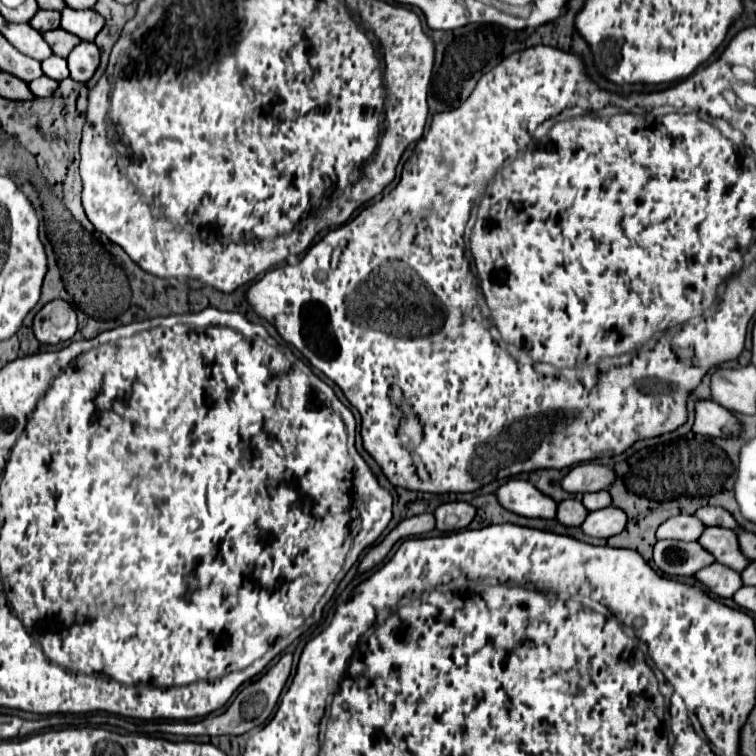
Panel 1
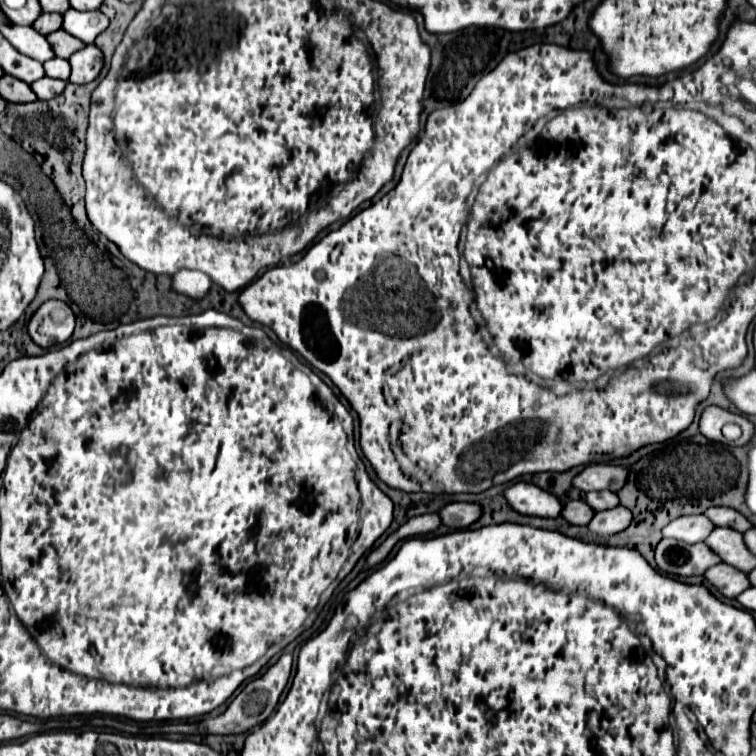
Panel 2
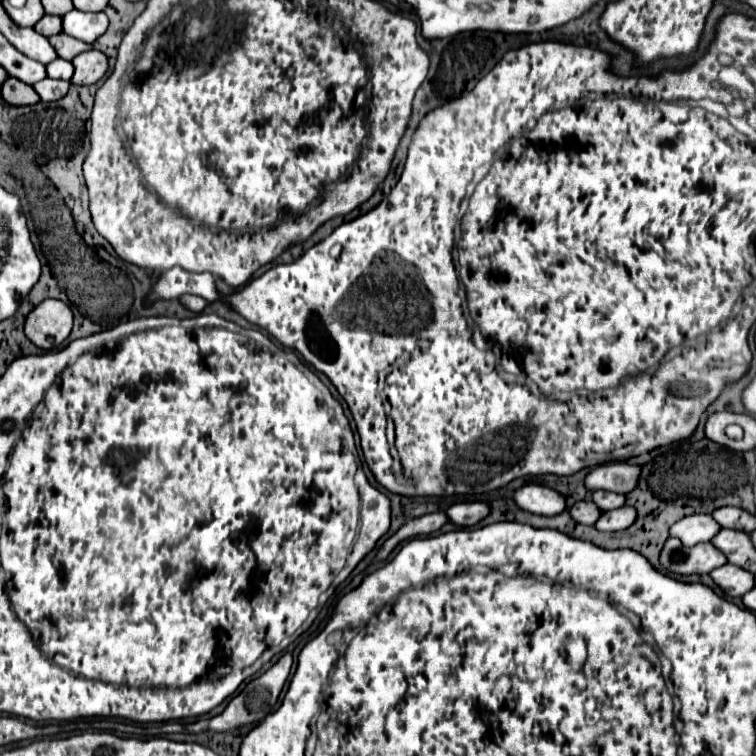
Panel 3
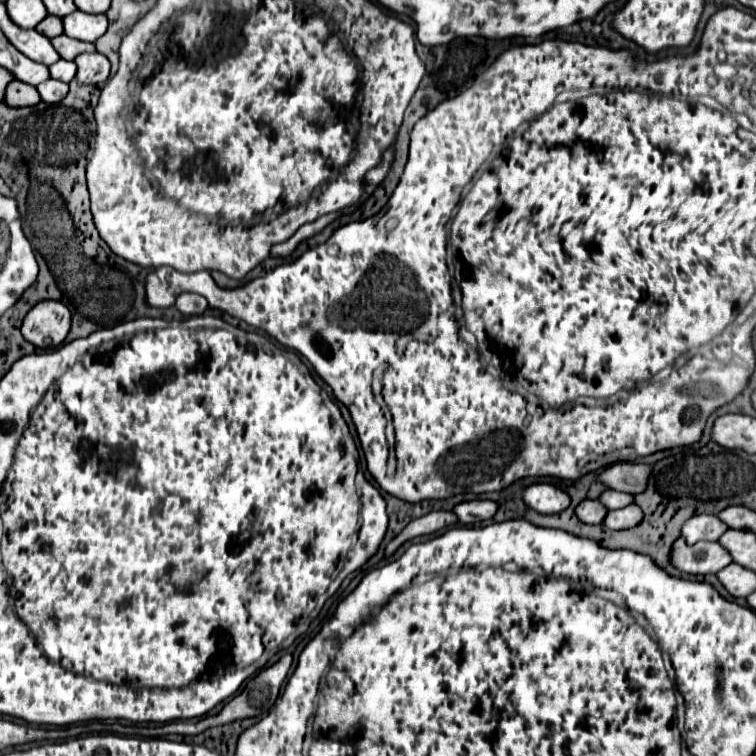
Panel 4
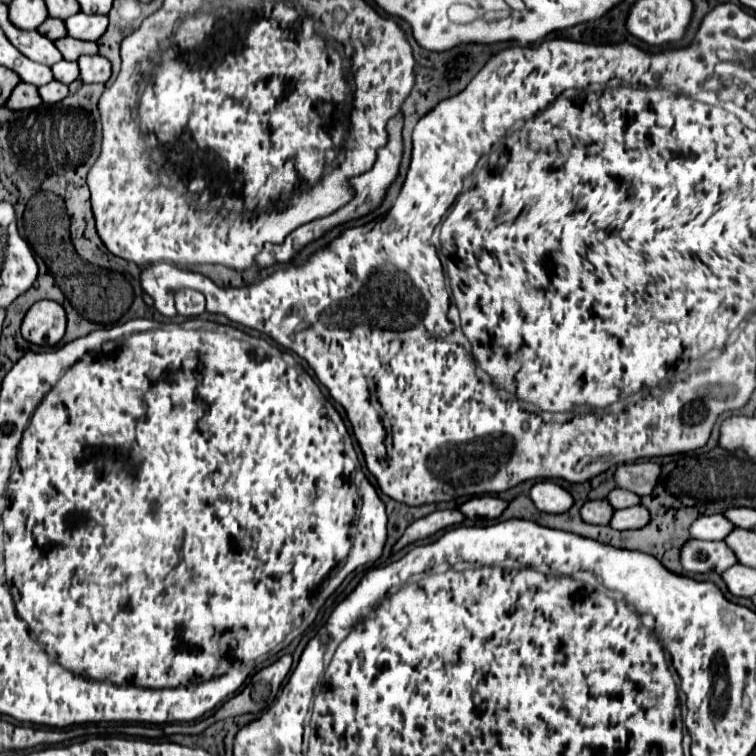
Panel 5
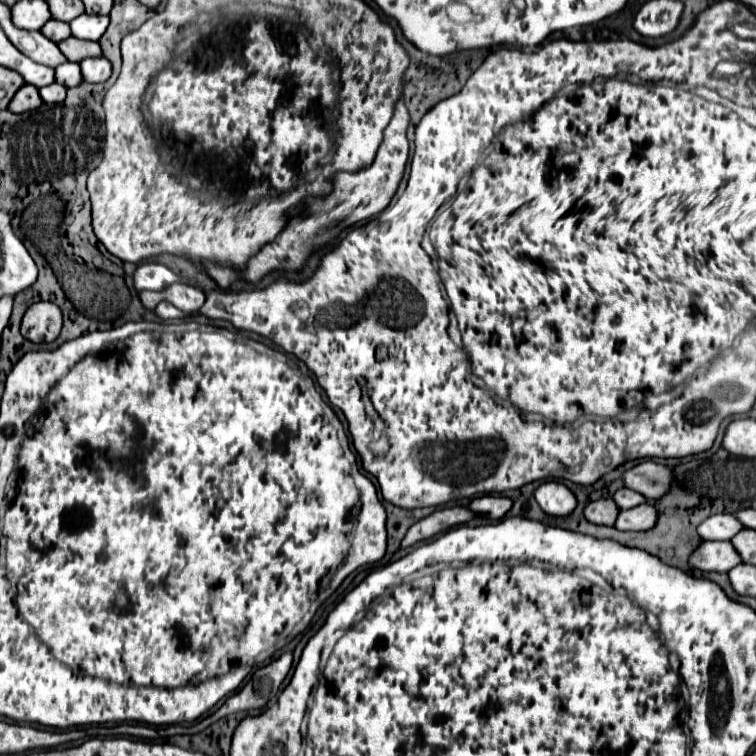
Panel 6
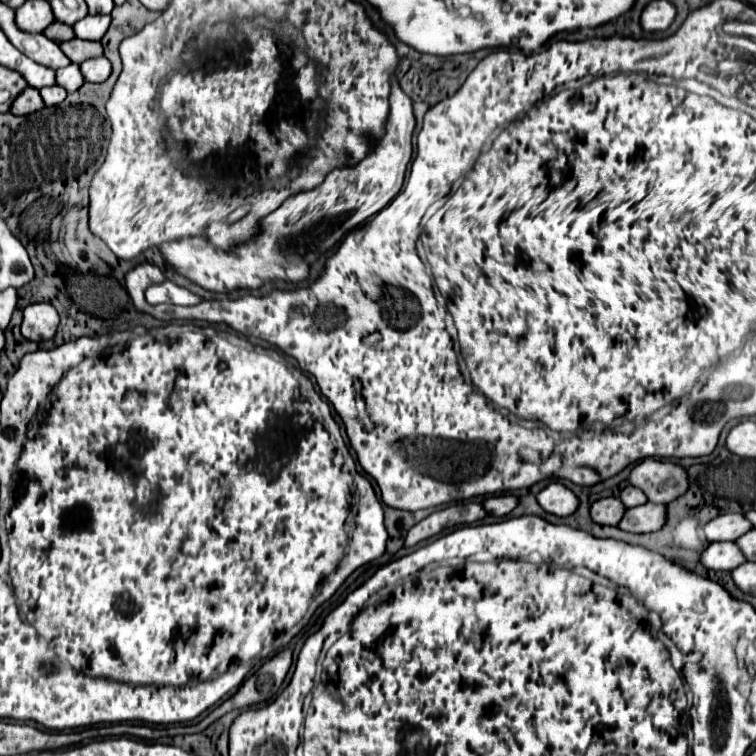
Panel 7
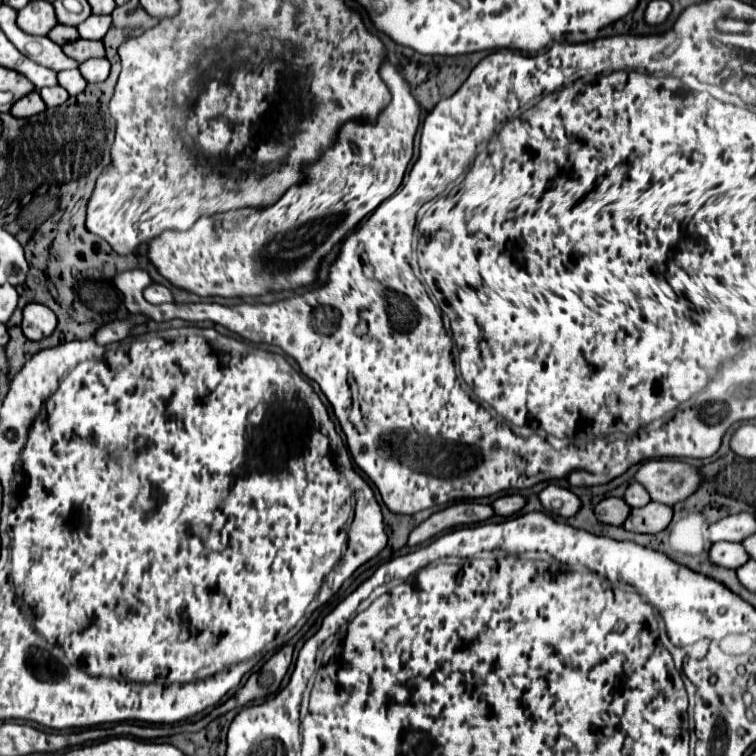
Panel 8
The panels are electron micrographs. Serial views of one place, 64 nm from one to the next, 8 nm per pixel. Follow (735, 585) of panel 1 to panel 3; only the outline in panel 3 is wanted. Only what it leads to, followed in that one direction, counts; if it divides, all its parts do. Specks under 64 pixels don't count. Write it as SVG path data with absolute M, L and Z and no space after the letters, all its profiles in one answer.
M724 564L716 570L710 572L712 580L726 592L730 598L744 596L748 590L754 588L754 578L750 572L734 566L734 564Z

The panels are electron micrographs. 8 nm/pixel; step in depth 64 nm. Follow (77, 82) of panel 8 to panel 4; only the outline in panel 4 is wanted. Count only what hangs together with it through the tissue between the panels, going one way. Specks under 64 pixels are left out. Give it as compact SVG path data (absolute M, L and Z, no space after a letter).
M62 58L54 64L50 64L48 68L50 68L50 76L56 78L56 80L62 80L62 82L70 82L76 74L76 64L68 62L68 60L62 60Z

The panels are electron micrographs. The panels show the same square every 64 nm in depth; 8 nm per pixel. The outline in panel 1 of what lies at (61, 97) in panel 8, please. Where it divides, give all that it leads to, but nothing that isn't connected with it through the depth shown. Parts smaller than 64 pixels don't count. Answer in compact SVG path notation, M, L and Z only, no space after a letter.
M40 76L40 78L32 80L28 86L30 86L30 90L32 90L34 96L38 96L38 98L46 98L46 96L50 96L50 94L56 90L58 82L52 80L52 78L48 78L48 76Z

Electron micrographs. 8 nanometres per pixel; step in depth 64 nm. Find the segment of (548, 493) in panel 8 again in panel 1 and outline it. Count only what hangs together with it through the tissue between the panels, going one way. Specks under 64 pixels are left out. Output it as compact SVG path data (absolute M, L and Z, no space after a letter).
M508 480L496 490L496 500L506 510L526 518L554 518L556 502L526 480Z

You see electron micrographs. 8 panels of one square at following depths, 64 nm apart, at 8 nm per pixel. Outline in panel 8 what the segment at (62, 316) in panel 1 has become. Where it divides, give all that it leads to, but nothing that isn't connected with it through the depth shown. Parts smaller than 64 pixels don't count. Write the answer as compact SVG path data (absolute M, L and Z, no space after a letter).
M26 304L22 332L28 340L42 340L48 338L56 328L56 314L44 304Z

